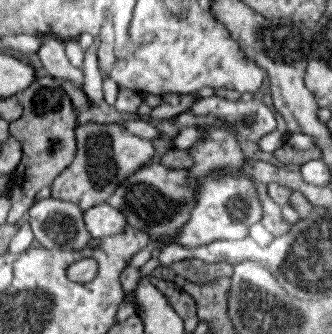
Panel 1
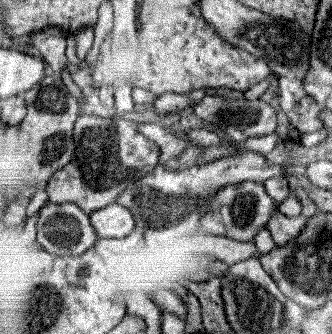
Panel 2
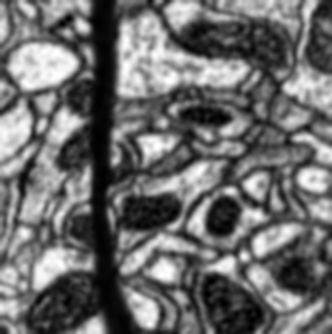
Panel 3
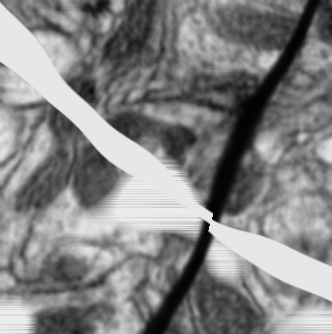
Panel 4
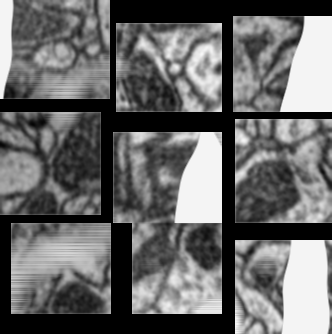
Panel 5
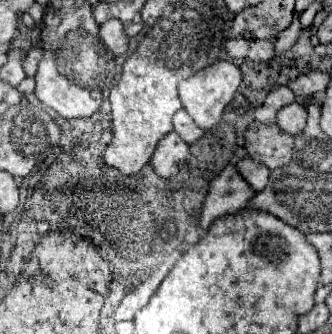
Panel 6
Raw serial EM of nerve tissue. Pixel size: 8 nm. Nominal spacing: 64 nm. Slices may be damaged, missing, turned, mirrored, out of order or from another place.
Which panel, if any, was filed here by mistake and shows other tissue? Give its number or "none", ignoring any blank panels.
6

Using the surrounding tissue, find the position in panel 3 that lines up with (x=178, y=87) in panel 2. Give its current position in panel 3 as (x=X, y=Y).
(x=151, y=91)

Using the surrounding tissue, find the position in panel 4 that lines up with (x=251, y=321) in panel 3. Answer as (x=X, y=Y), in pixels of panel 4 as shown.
(x=249, y=330)

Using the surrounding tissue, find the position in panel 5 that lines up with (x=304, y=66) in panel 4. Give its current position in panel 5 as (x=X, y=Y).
(x=104, y=77)

